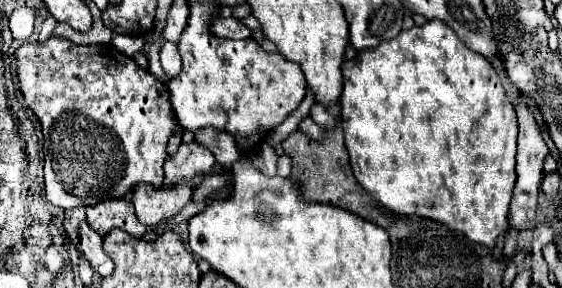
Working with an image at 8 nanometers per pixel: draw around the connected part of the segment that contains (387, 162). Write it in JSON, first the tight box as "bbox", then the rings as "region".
{"bbox":[341,19,517,247],"region":[[[439,19],[427,21],[421,27],[413,27],[409,31],[401,31],[395,39],[379,43],[375,49],[365,49],[359,51],[355,59],[343,61],[341,65],[343,73],[343,95],[341,95],[341,119],[343,119],[343,129],[345,129],[345,147],[349,151],[351,167],[361,183],[361,187],[373,195],[385,209],[397,213],[397,215],[417,215],[417,217],[427,217],[439,223],[447,223],[455,231],[463,231],[471,241],[495,247],[495,239],[509,229],[507,223],[507,213],[509,213],[509,203],[513,195],[513,185],[515,185],[515,151],[517,151],[517,115],[515,109],[505,95],[505,89],[499,81],[499,75],[491,67],[491,63],[471,51],[467,45],[459,41],[459,37]]]}

